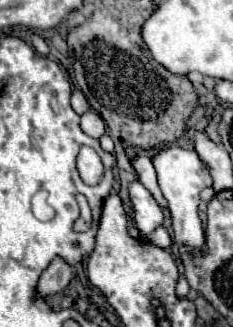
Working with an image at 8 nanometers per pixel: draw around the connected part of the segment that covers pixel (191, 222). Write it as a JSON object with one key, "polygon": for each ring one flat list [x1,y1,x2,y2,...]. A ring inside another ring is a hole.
{"polygon":[[178,145,174,147,164,147,160,149,154,157,152,157,156,175,158,175,158,185,162,195,168,201,170,213,172,213,172,227,174,227,174,241,180,245,190,245,194,251,200,251,200,247,204,245,204,229,202,229,202,221,198,217,198,203,200,203,200,191,204,187,212,185,212,177,210,171,206,169,206,165,200,161,200,157,194,151,186,151]]}

